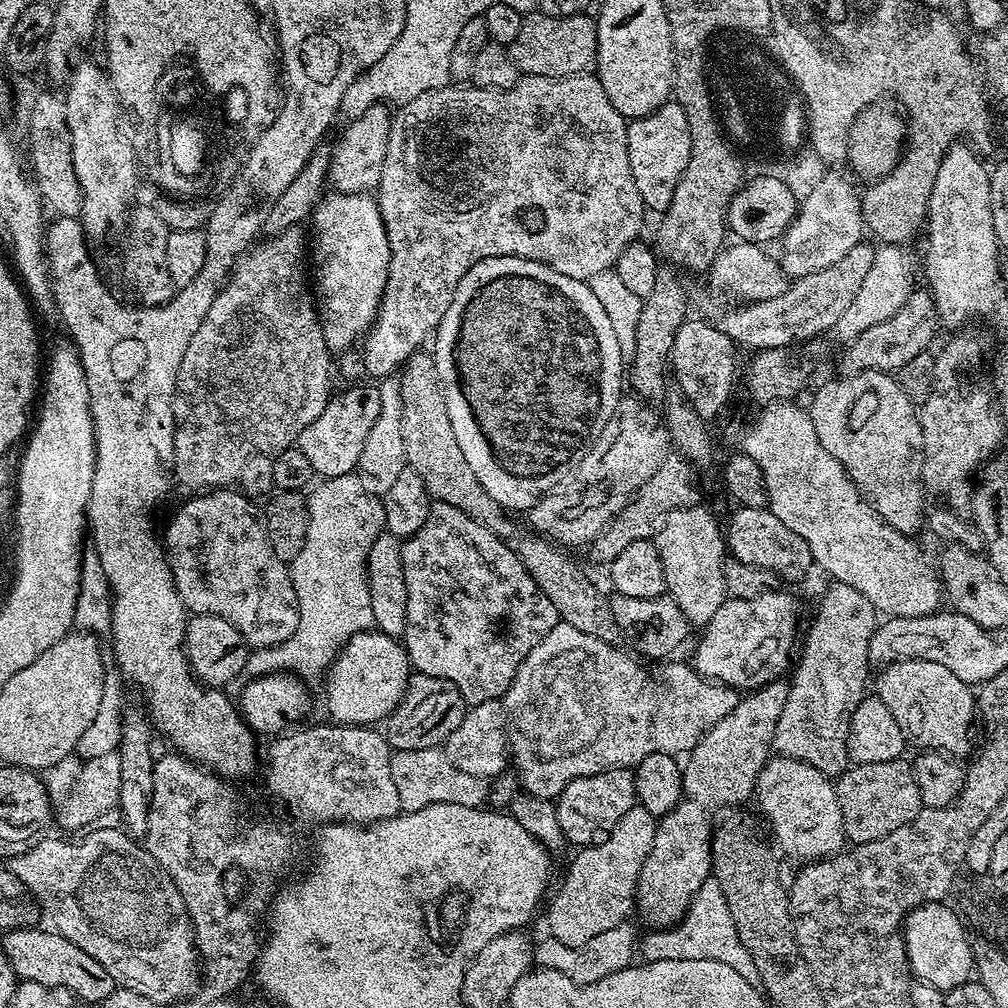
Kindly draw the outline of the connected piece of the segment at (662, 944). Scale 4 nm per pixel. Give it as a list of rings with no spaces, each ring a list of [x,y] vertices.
[[[709,879],[702,882],[698,894],[690,902],[684,917],[673,928],[657,928],[645,931],[639,941],[639,951],[644,951],[643,959],[665,960],[666,958],[714,958],[714,962],[726,962],[726,966],[738,970],[746,982],[760,984],[758,970],[754,966],[754,958],[750,958],[750,950],[742,946],[742,938],[738,938],[738,930],[734,930],[734,918],[730,918],[730,910],[726,907],[726,897],[722,894],[722,886]]]

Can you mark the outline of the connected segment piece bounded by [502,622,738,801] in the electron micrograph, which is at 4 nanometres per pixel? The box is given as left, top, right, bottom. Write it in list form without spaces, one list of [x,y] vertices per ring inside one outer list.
[[[561,622],[554,626],[554,630],[550,630],[550,634],[546,634],[546,638],[542,638],[542,642],[538,642],[538,646],[534,646],[534,650],[530,650],[530,654],[526,654],[522,666],[518,666],[518,674],[514,674],[514,682],[510,682],[510,686],[505,690],[502,703],[504,706],[504,715],[508,717],[508,750],[510,753],[510,764],[513,769],[516,767],[516,769],[514,769],[514,775],[518,781],[519,787],[523,789],[527,795],[537,796],[543,800],[555,801],[563,788],[570,783],[571,780],[577,780],[583,776],[605,772],[607,768],[631,769],[633,766],[640,764],[642,758],[646,758],[655,752],[687,754],[691,752],[693,746],[697,744],[714,725],[718,722],[722,722],[722,718],[726,718],[726,714],[730,714],[730,710],[734,710],[738,701],[737,689],[728,688],[723,682],[717,682],[715,679],[701,676],[691,663],[665,663],[663,665],[665,668],[662,669],[661,672],[656,672],[651,676],[651,674],[639,664],[641,661],[637,659],[635,655],[632,655],[633,657],[627,656],[622,649],[623,647],[615,644],[607,644],[598,638],[594,638],[590,634],[582,634],[582,630],[577,630],[574,626]]]

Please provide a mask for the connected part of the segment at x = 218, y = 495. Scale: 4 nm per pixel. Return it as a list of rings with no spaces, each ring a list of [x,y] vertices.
[[[228,486],[215,490],[204,490],[193,496],[196,497],[193,500],[186,501],[173,514],[168,529],[162,532],[162,543],[174,578],[174,586],[178,590],[178,598],[182,598],[184,607],[188,609],[189,613],[214,614],[218,618],[226,618],[226,622],[230,622],[230,626],[238,626],[238,630],[242,634],[242,638],[248,643],[249,649],[273,648],[282,642],[286,642],[292,637],[294,630],[298,630],[298,594],[294,594],[294,582],[292,581],[289,565],[282,558],[278,558],[278,554],[274,554],[274,550],[270,546],[270,538],[266,534],[261,509],[253,501],[249,500],[243,492],[233,490]]]

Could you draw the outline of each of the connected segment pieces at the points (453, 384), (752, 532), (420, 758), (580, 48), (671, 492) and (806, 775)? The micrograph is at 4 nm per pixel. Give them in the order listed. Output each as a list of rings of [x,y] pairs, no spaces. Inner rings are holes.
[[[495,256],[495,257],[494,257],[494,258],[486,258],[486,259],[485,259],[485,260],[479,260],[479,261],[478,261],[478,263],[477,263],[477,264],[476,264],[476,265],[475,265],[475,266],[474,266],[474,267],[473,267],[473,268],[471,268],[471,270],[470,270],[470,271],[468,271],[468,272],[467,272],[467,274],[466,274],[466,275],[464,275],[464,277],[463,277],[463,278],[462,278],[462,282],[458,282],[458,286],[457,286],[457,287],[456,287],[456,293],[455,293],[455,294],[454,294],[454,298],[453,298],[453,299],[452,299],[452,301],[451,301],[451,302],[450,302],[450,310],[446,310],[446,314],[445,314],[445,315],[444,315],[444,317],[443,317],[443,318],[442,318],[442,322],[441,322],[441,323],[440,323],[440,326],[439,326],[439,328],[437,328],[437,329],[436,329],[436,331],[435,331],[435,333],[434,333],[434,341],[435,341],[435,340],[436,340],[436,348],[435,348],[435,347],[434,347],[434,355],[435,355],[435,357],[436,357],[436,365],[437,365],[437,366],[438,366],[438,370],[439,370],[439,371],[440,371],[440,385],[441,385],[441,386],[442,386],[442,390],[443,390],[443,391],[444,391],[444,393],[445,393],[445,394],[446,394],[446,410],[447,410],[447,411],[448,411],[448,413],[449,413],[449,414],[450,414],[450,426],[454,426],[454,438],[458,438],[458,446],[462,446],[462,454],[466,454],[466,462],[470,462],[470,470],[474,470],[474,474],[475,474],[475,476],[476,476],[476,477],[478,477],[478,482],[482,482],[482,486],[483,486],[483,487],[484,487],[484,489],[485,489],[485,490],[486,490],[486,494],[490,494],[490,498],[494,498],[494,502],[498,502],[498,503],[499,503],[499,504],[500,504],[500,505],[502,505],[502,507],[503,507],[503,508],[504,508],[504,509],[506,509],[506,510],[511,510],[511,511],[512,511],[512,512],[513,512],[513,513],[515,513],[515,512],[514,512],[514,511],[516,511],[516,512],[520,512],[520,511],[521,511],[521,512],[520,512],[520,513],[523,513],[523,512],[524,512],[524,511],[525,511],[525,510],[527,510],[527,509],[530,509],[530,508],[533,508],[533,506],[534,506],[534,505],[535,505],[535,504],[536,504],[536,503],[538,503],[538,502],[539,502],[539,501],[540,501],[540,499],[541,499],[541,498],[543,498],[543,496],[545,496],[545,495],[546,495],[546,494],[547,494],[547,492],[548,492],[548,491],[549,491],[549,490],[551,490],[551,488],[553,488],[553,487],[554,487],[554,486],[558,486],[558,485],[559,485],[559,484],[561,484],[561,482],[562,482],[562,481],[563,481],[563,480],[567,480],[567,479],[568,479],[568,477],[569,477],[569,476],[571,476],[571,474],[572,474],[572,469],[573,469],[573,468],[575,468],[575,467],[576,467],[576,465],[577,465],[577,464],[580,464],[580,463],[581,463],[581,462],[582,462],[582,458],[583,458],[583,457],[584,457],[584,456],[585,456],[585,454],[586,454],[586,453],[587,453],[587,452],[588,452],[588,451],[589,451],[589,450],[591,450],[591,448],[592,448],[592,443],[594,443],[594,441],[595,441],[595,440],[596,440],[596,439],[597,439],[597,438],[598,438],[598,434],[602,434],[602,430],[603,430],[603,429],[604,429],[604,427],[605,427],[605,426],[606,426],[606,422],[610,422],[610,418],[611,418],[611,417],[612,417],[612,415],[613,415],[613,414],[614,414],[614,410],[615,410],[615,409],[616,409],[616,408],[617,408],[617,407],[618,407],[618,406],[619,406],[619,404],[620,404],[620,402],[621,402],[621,399],[622,399],[622,391],[621,391],[621,392],[620,392],[620,380],[621,380],[621,384],[622,384],[622,377],[623,377],[623,376],[624,376],[624,375],[625,375],[625,372],[626,372],[626,358],[625,358],[625,357],[624,357],[624,356],[623,356],[623,355],[622,355],[622,353],[621,353],[621,352],[620,352],[620,350],[619,350],[619,346],[618,346],[618,338],[616,338],[616,337],[615,337],[615,336],[614,336],[614,329],[613,329],[613,327],[612,327],[612,325],[611,325],[611,324],[610,324],[610,318],[608,318],[608,317],[607,317],[607,316],[606,316],[606,312],[605,312],[605,310],[603,310],[603,308],[602,308],[602,305],[601,305],[601,303],[600,303],[600,302],[598,302],[598,298],[596,298],[596,297],[595,297],[595,296],[594,296],[594,292],[593,292],[593,290],[592,290],[592,289],[591,289],[591,286],[590,286],[590,284],[589,284],[589,283],[588,283],[588,282],[585,282],[585,281],[582,281],[582,280],[575,280],[575,279],[574,279],[574,278],[566,278],[566,274],[558,274],[558,270],[554,270],[554,269],[553,269],[553,268],[551,268],[551,267],[550,267],[550,266],[546,266],[546,265],[545,265],[545,264],[543,264],[543,263],[542,263],[542,262],[538,262],[538,261],[537,261],[537,260],[527,260],[527,259],[526,259],[526,258],[522,258],[522,257],[521,257],[521,256]]]
[[[737,507],[735,511],[728,528],[726,524],[726,548],[732,558],[744,562],[746,566],[770,571],[784,582],[800,580],[808,571],[813,571],[810,546],[806,546],[806,542],[802,542],[794,530],[786,530],[785,524],[778,522],[778,518],[774,518],[767,507]]]
[[[443,747],[393,751],[390,775],[394,777],[394,786],[398,789],[400,807],[406,812],[417,812],[435,804],[457,804],[471,808],[482,808],[488,804],[489,781],[458,770]]]
[[[536,10],[525,15],[522,31],[512,44],[507,45],[510,58],[518,66],[518,70],[526,76],[579,76],[587,73],[596,63],[598,50],[598,34],[596,21],[591,15],[548,16]]]
[[[681,455],[667,456],[662,466],[658,466],[658,470],[654,470],[654,474],[650,474],[647,482],[636,491],[632,501],[605,526],[602,534],[598,534],[592,540],[590,551],[593,558],[598,563],[604,564],[603,566],[611,565],[612,560],[618,558],[618,554],[622,554],[626,546],[630,546],[630,542],[642,542],[655,538],[662,530],[666,518],[674,514],[674,510],[701,503],[700,484],[696,481],[696,476],[698,476],[697,469]]]
[[[773,755],[758,774],[755,803],[760,803],[776,840],[780,843],[779,851],[793,856],[799,862],[819,862],[825,858],[832,858],[845,847],[846,837],[842,822],[842,806],[838,806],[836,785],[829,777],[823,776],[817,768],[801,760],[791,760],[788,756]]]

